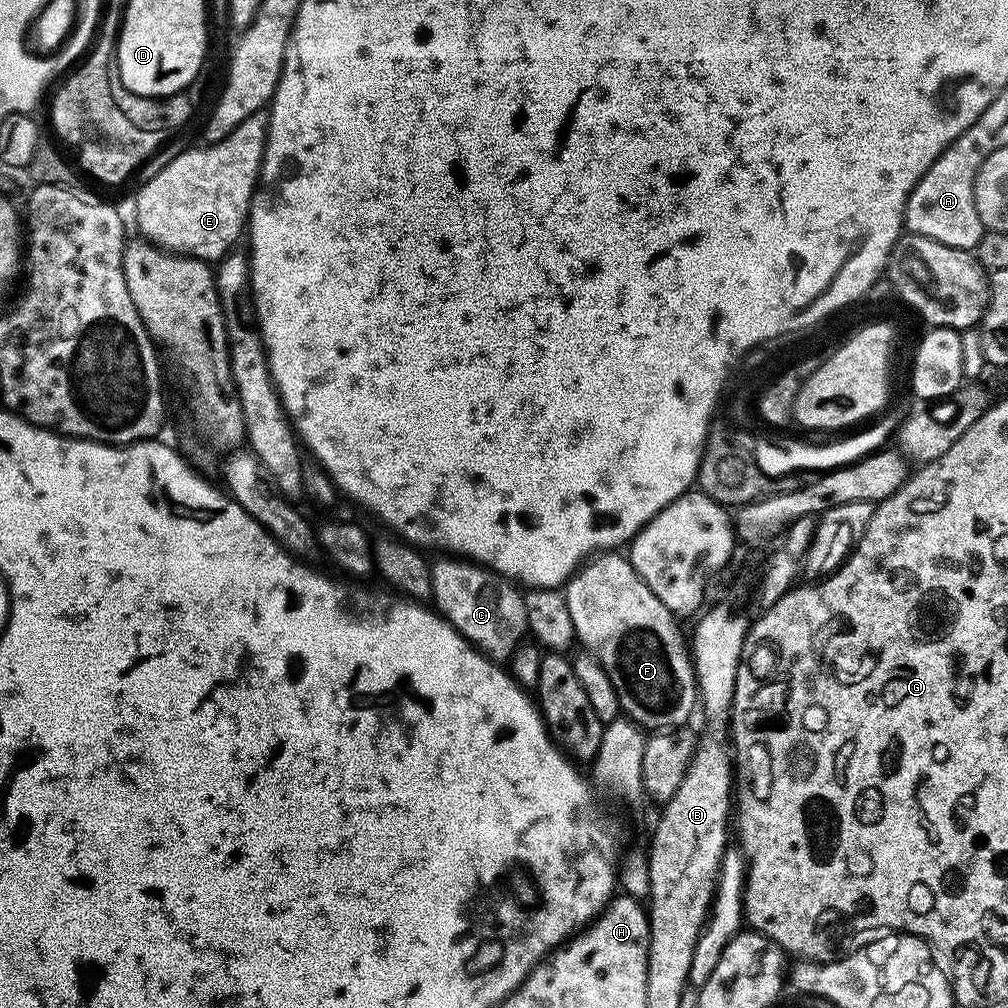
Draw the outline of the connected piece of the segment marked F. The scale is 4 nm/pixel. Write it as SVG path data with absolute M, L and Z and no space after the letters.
M609 550L591 557L568 581L563 592L576 631L575 639L584 643L583 647L600 660L613 682L623 715L644 730L667 730L687 725L692 711L698 708L698 689L685 633L684 636L680 633L677 617L658 598L658 594L646 586L627 555Z

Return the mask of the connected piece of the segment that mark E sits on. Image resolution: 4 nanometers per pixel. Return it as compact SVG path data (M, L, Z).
M257 110L250 114L241 122L233 132L226 138L215 142L205 143L205 148L188 148L185 152L180 152L165 168L160 168L144 185L140 188L140 193L136 196L136 224L140 227L139 235L159 248L165 248L167 252L178 252L181 256L192 256L195 260L206 260L209 262L219 262L229 255L237 247L236 239L243 237L246 232L248 222L248 212L252 208L252 196L256 192L256 185L260 182L260 171L264 161L264 151L268 141L268 113L264 110Z

